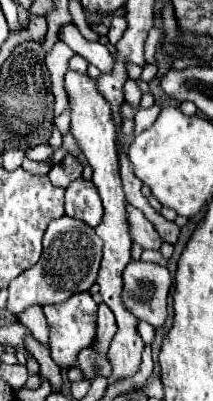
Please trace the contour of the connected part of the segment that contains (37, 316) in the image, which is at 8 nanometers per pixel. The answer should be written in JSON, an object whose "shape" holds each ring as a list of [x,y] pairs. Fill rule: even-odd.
{"shape":[[[28,308],[26,312],[22,312],[22,316],[18,316],[18,320],[22,320],[22,324],[26,324],[32,332],[32,336],[48,348],[48,324],[44,318],[42,308]]]}

